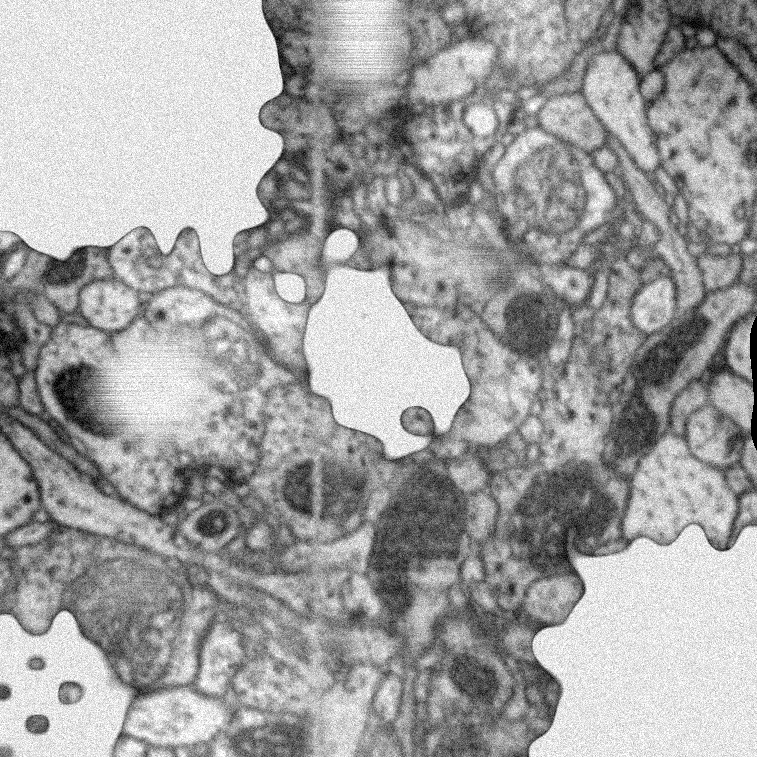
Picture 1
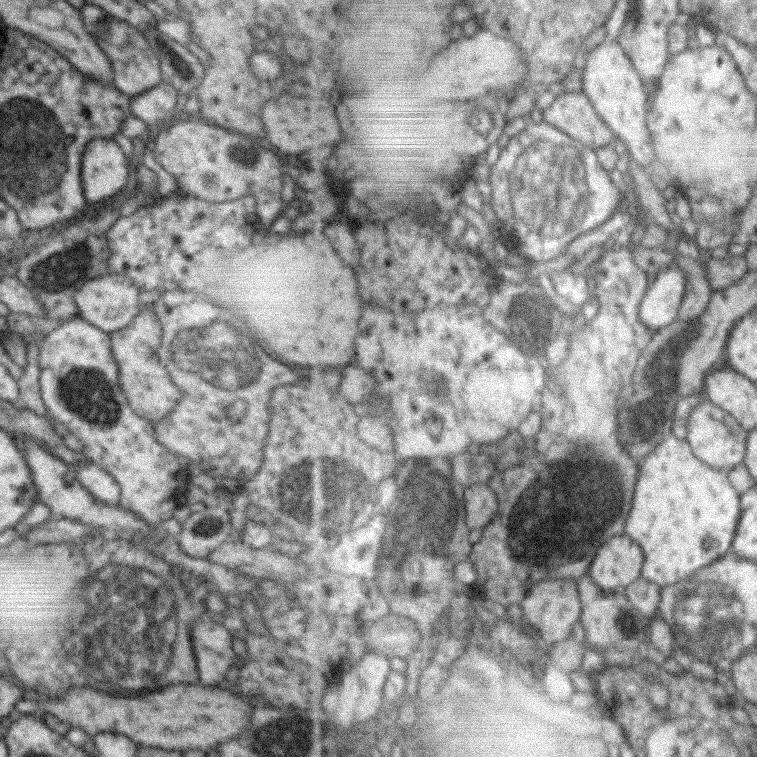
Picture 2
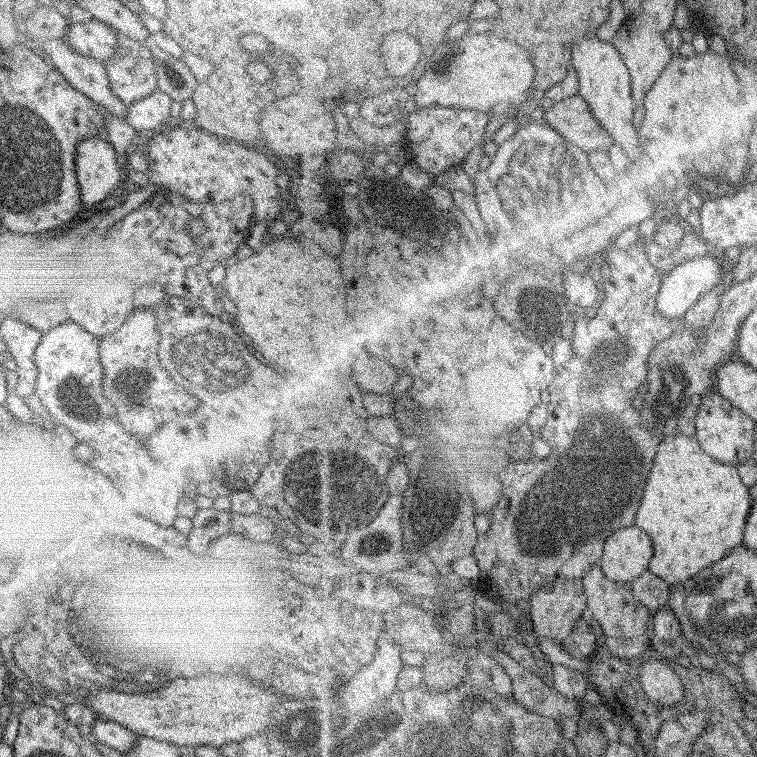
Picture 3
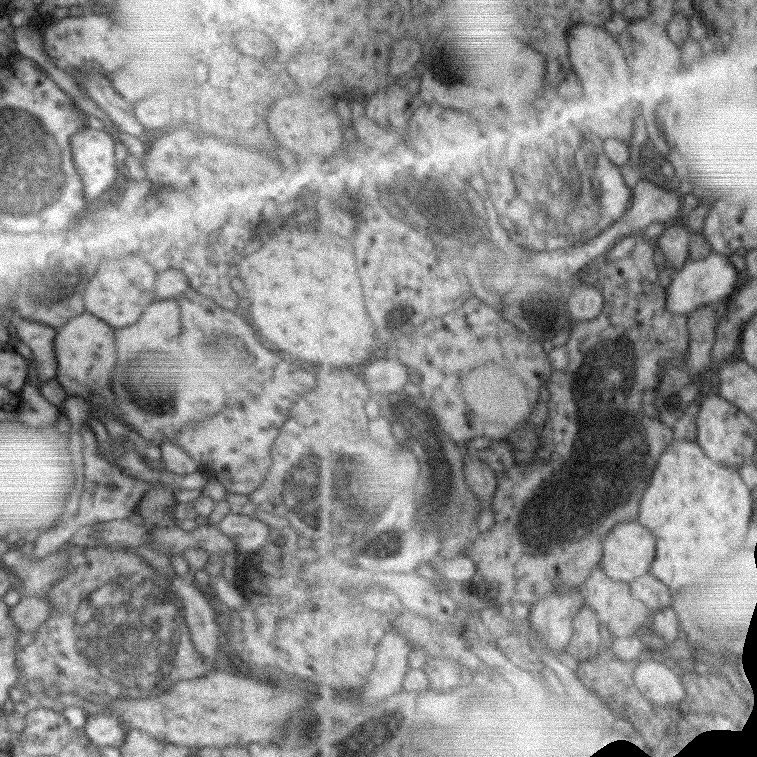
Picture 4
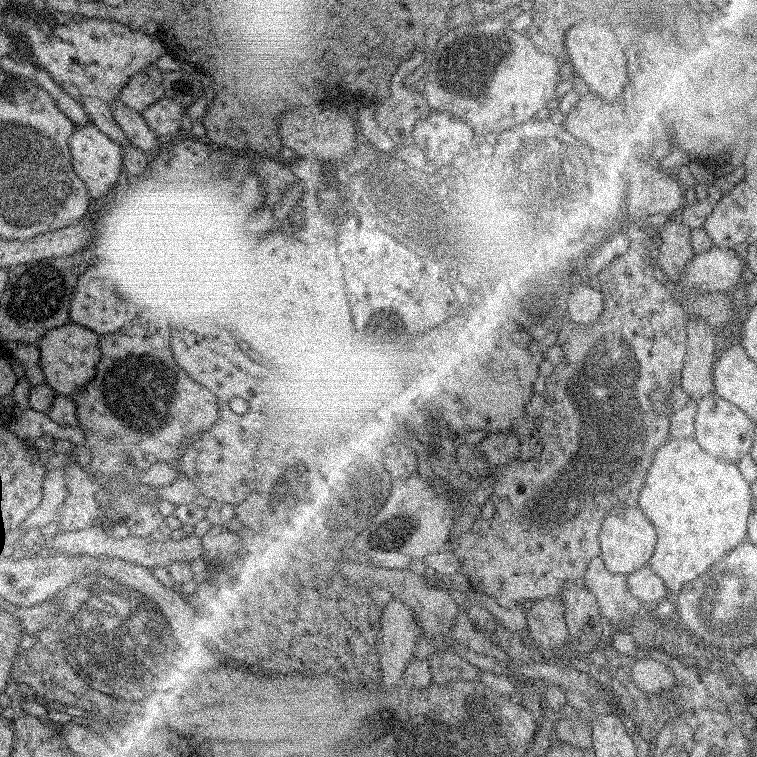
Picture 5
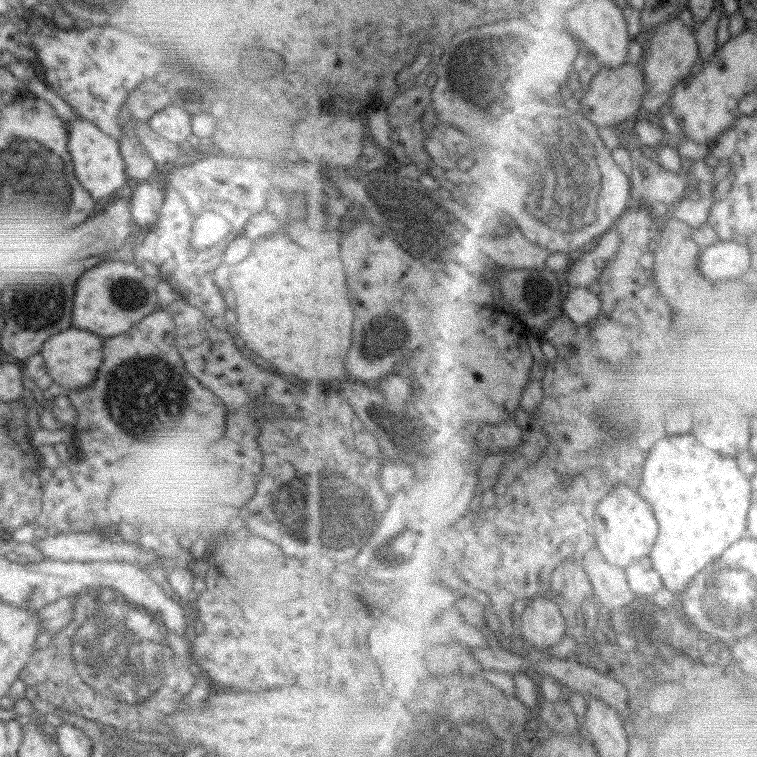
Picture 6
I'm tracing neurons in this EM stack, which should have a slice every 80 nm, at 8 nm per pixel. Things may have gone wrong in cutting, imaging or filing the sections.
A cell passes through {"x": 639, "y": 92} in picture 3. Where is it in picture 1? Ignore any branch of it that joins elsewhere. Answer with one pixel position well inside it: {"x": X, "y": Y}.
{"x": 641, "y": 40}

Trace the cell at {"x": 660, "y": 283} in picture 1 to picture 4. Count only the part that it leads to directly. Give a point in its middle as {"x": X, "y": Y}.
{"x": 707, "y": 282}

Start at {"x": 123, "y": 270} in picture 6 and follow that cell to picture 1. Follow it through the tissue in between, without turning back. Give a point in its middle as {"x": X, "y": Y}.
{"x": 109, "y": 306}

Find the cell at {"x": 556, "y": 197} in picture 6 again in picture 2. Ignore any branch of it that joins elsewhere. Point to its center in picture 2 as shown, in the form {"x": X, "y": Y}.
{"x": 548, "y": 189}

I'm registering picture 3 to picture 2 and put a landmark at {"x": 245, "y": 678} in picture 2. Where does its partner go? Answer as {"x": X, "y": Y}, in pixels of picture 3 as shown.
{"x": 253, "y": 673}

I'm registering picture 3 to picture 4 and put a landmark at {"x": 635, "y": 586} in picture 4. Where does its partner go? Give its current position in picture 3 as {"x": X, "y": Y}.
{"x": 634, "y": 583}

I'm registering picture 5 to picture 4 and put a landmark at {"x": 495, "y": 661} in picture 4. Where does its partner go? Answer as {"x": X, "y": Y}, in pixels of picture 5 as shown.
{"x": 492, "y": 656}

